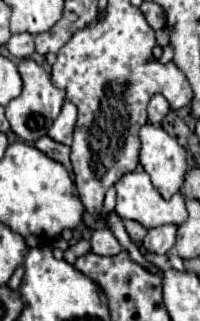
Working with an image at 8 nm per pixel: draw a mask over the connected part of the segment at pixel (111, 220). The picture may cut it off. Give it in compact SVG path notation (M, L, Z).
M111 212L111 214L109 214L105 220L107 220L109 228L113 230L115 238L117 238L117 240L121 242L121 246L123 246L123 248L129 252L129 256L131 256L135 262L139 262L141 266L145 266L145 268L149 268L149 270L153 270L153 272L157 272L157 274L159 274L159 270L157 270L155 266L151 266L151 264L145 260L145 256L139 252L139 248L137 248L137 246L131 242L131 238L125 234L125 228L123 228L121 218L119 218L117 214L113 214L113 212Z

